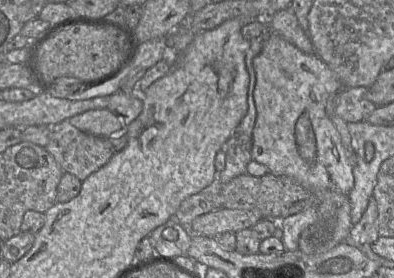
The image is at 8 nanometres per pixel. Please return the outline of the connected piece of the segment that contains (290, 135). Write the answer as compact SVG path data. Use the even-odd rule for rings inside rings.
M272 32L252 62L256 73L256 121L253 129L252 160L268 167L269 172L274 175L294 178L317 196L325 190L338 190L349 195L354 185L352 161L338 130L326 114L327 100L343 89L338 77L318 55L306 54Z

